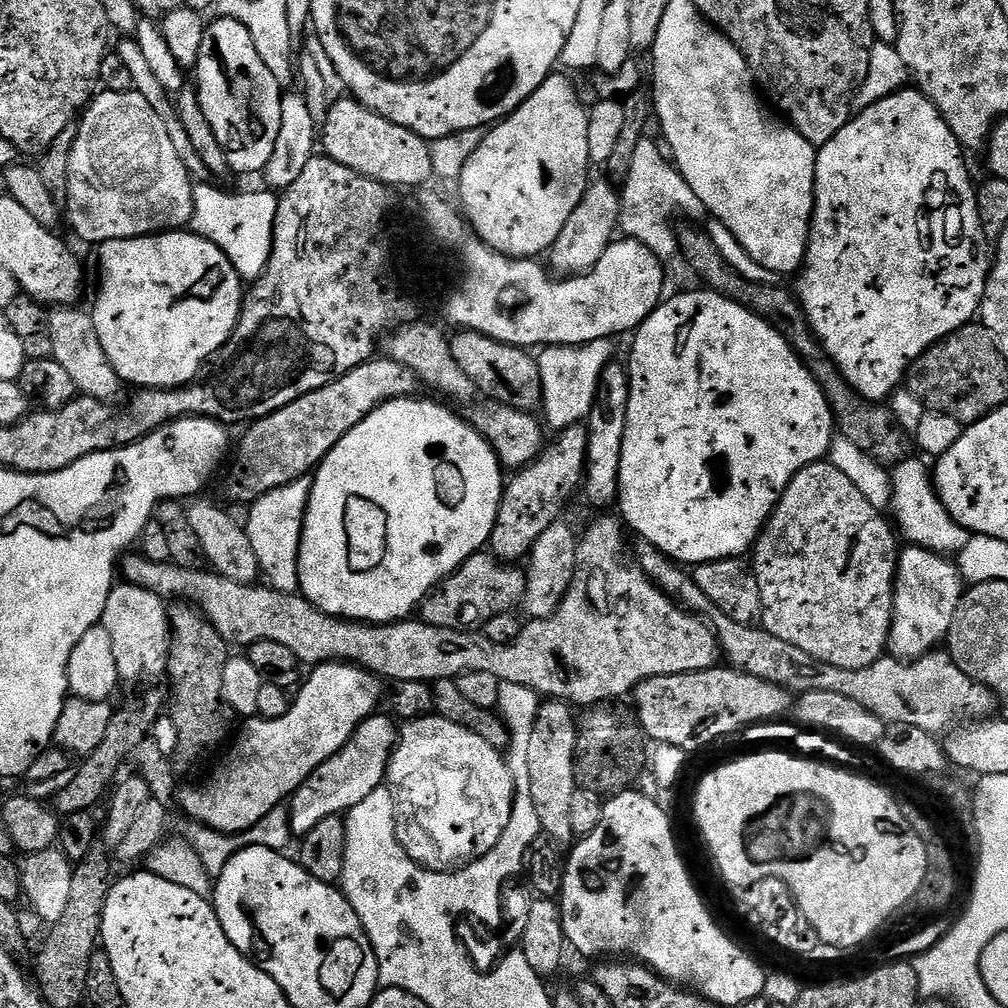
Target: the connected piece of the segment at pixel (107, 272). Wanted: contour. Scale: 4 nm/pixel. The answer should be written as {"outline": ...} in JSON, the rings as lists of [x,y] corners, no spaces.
{"outline":[[[184,230],[135,236],[129,240],[108,240],[99,245],[98,252],[100,289],[90,307],[90,315],[110,366],[114,366],[125,385],[137,384],[135,387],[140,390],[183,388],[193,383],[199,377],[196,375],[200,367],[204,363],[205,367],[228,341],[240,317],[246,288],[230,258],[226,258],[214,242]]]}

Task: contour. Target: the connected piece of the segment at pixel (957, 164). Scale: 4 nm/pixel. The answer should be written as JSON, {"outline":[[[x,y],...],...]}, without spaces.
{"outline":[[[908,86],[890,94],[869,108],[861,108],[853,115],[830,142],[826,142],[816,153],[816,201],[812,207],[812,225],[808,231],[808,249],[804,263],[798,273],[795,295],[804,310],[804,317],[812,332],[820,340],[829,360],[833,360],[838,370],[863,400],[869,402],[887,401],[887,396],[896,387],[905,383],[908,367],[928,348],[933,348],[939,340],[945,340],[952,332],[957,332],[963,324],[971,324],[977,319],[980,303],[986,290],[990,271],[990,244],[984,239],[980,229],[976,191],[968,164],[964,161],[965,149],[960,147],[958,138],[946,126],[942,114],[915,87]]]}

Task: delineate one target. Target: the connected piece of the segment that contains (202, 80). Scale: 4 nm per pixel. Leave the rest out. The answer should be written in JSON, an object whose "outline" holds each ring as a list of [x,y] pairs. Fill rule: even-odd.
{"outline":[[[221,16],[213,19],[205,27],[204,37],[200,53],[196,59],[194,75],[196,83],[194,89],[196,96],[200,100],[202,112],[206,116],[206,122],[214,130],[214,138],[222,146],[226,154],[226,162],[229,169],[235,172],[256,172],[263,173],[266,162],[270,162],[270,154],[274,154],[274,141],[278,138],[278,130],[282,127],[282,86],[270,74],[270,69],[266,67],[266,62],[262,62],[262,57],[258,55],[258,50],[254,50],[254,38],[250,38],[250,30],[242,26],[234,18]]]}

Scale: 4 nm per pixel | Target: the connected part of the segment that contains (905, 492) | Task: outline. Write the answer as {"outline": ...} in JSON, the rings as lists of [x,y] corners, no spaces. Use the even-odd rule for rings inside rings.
{"outline":[[[909,458],[891,469],[890,512],[894,517],[895,527],[903,539],[904,536],[908,539],[909,545],[941,554],[959,554],[966,546],[970,533],[958,522],[954,522],[952,515],[946,510],[946,506],[942,506],[942,502],[936,497],[933,473],[930,471],[929,465],[927,468],[923,464],[925,461],[920,460]],[[894,515],[896,515],[896,520]]]}

